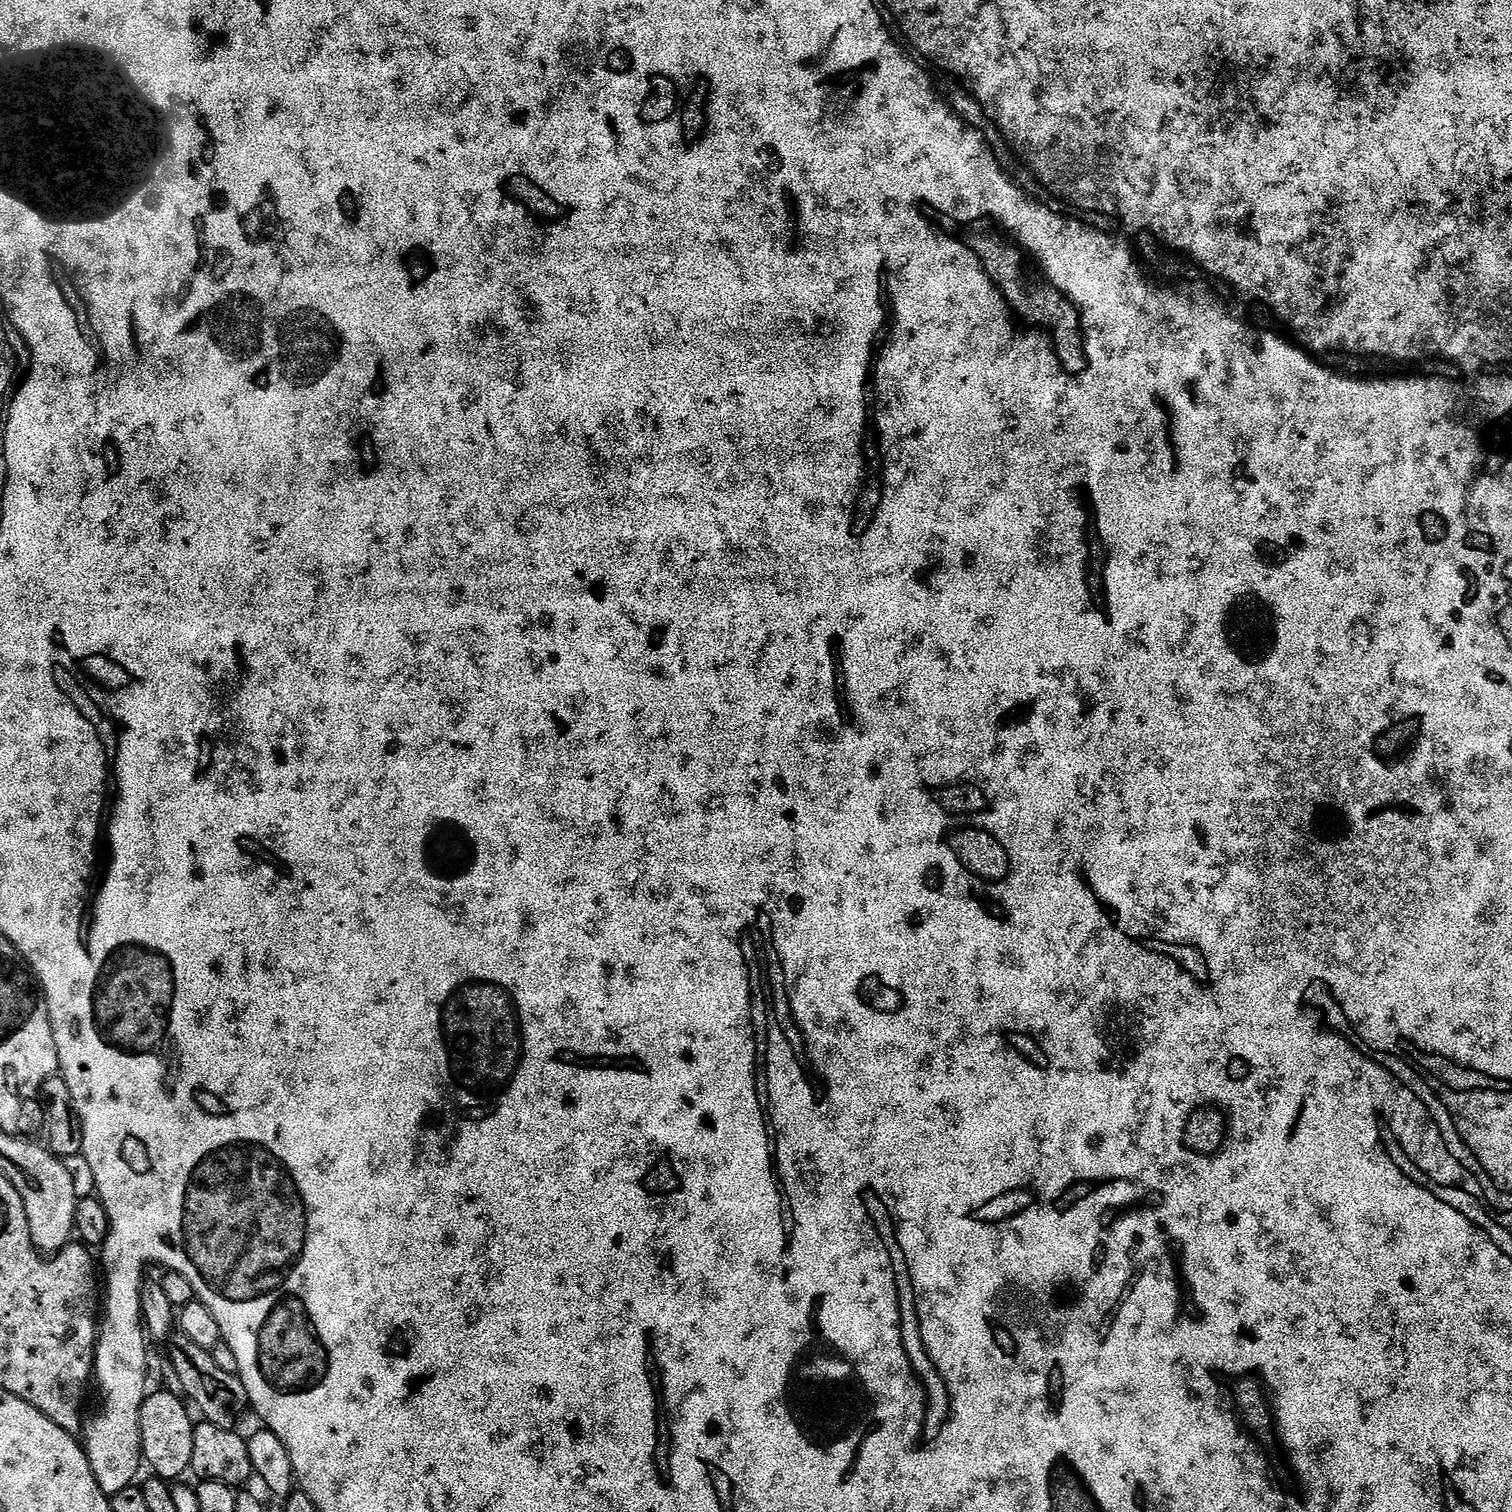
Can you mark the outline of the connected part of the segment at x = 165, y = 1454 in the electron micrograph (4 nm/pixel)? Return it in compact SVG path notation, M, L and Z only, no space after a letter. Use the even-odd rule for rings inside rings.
M149 1391L145 1395L140 1411L143 1463L147 1471L148 1468L152 1471L149 1473L155 1479L169 1482L179 1481L189 1475L192 1467L190 1457L194 1454L194 1430L196 1429L189 1405L175 1391L173 1392Z

